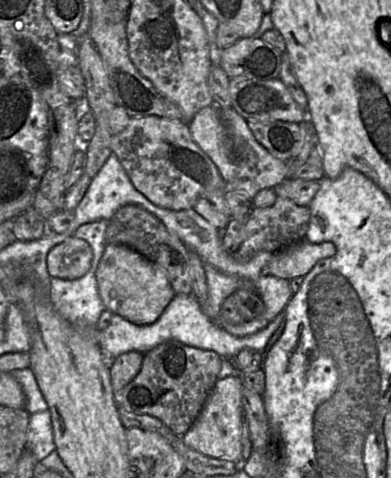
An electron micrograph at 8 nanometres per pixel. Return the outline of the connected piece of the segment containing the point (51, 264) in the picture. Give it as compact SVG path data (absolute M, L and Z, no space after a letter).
M71 235L51 249L47 257L47 270L53 278L79 279L89 271L92 258L89 243Z

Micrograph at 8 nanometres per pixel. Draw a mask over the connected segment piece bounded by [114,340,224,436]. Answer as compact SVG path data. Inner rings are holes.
M174 340L166 341L143 354L139 373L124 388L114 392L114 399L118 405L138 414L153 416L175 434L184 436L198 418L218 380L223 359L212 350L198 349Z

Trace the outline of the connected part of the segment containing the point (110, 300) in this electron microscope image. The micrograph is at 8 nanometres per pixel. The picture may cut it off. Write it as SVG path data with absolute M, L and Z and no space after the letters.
M124 244L106 246L98 264L96 279L106 309L138 325L154 323L176 294L160 266Z

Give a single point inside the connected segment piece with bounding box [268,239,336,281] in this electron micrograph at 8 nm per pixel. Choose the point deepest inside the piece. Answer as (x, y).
(296, 260)

